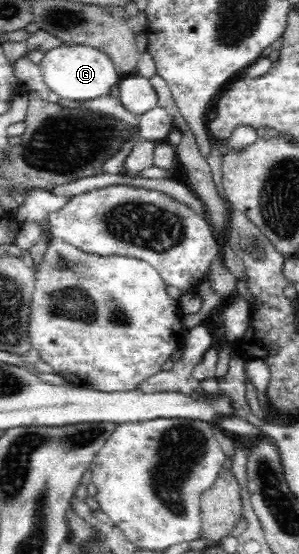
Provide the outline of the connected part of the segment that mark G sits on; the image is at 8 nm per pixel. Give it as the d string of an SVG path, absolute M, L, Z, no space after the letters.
M62 44L49 49L39 63L42 80L48 89L62 99L70 101L90 101L109 93L112 86L116 86L125 76L116 70L111 57L94 49L92 46Z

